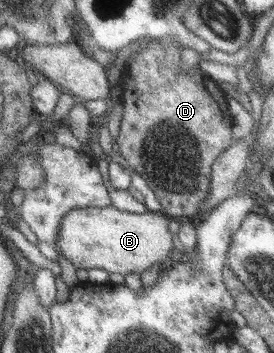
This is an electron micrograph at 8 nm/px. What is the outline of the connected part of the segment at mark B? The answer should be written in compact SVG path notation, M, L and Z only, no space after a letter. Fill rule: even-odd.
M87 207L85 209L73 209L62 217L61 227L59 227L59 239L55 244L59 255L68 259L75 267L95 271L104 269L106 272L127 274L138 273L141 275L149 267L158 265L163 269L171 264L171 253L175 249L173 246L173 236L169 232L170 217L161 212L147 211L142 214L127 213L119 211L115 207Z

